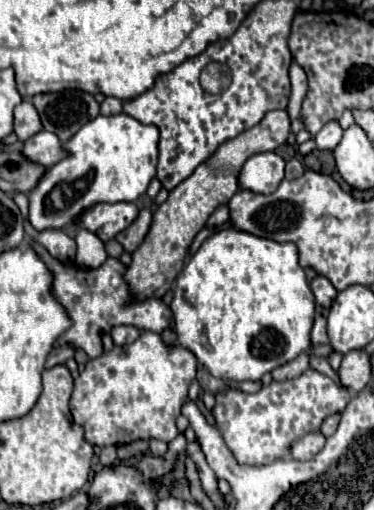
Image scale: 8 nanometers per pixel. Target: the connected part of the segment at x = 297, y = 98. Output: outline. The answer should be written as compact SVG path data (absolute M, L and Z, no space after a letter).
M293 62L289 68L289 78L291 82L291 98L289 98L289 106L287 106L287 114L291 118L291 122L295 118L299 118L299 110L301 110L301 102L307 90L307 76L303 72L303 68Z

